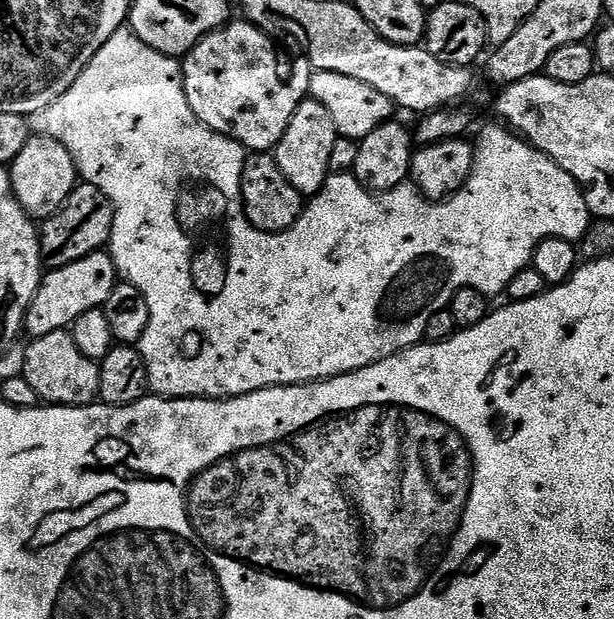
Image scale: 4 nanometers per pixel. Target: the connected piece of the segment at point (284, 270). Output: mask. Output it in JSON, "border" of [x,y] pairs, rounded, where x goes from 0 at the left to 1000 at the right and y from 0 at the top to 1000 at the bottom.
{"border":[[[213,48],[186,50],[181,61],[148,94],[148,100],[122,126],[122,132],[83,171],[44,189],[49,215],[90,223],[109,239],[109,249],[125,270],[125,283],[148,300],[161,300],[184,334],[184,363],[174,405],[182,414],[191,444],[202,457],[220,462],[233,481],[239,481],[243,519],[226,557],[233,585],[243,599],[243,625],[257,640],[285,646],[365,646],[376,640],[409,637],[415,630],[467,624],[469,620],[507,620],[511,614],[536,614],[586,595],[604,591],[632,575],[642,575],[660,562],[669,562],[692,549],[695,520],[702,507],[726,502],[741,475],[756,465],[772,465],[798,481],[821,473],[832,449],[845,436],[870,425],[873,401],[888,386],[920,386],[945,391],[959,372],[963,344],[946,299],[923,281],[904,260],[849,225],[840,213],[822,204],[790,207],[774,226],[774,262],[761,294],[728,323],[707,326],[691,321],[671,300],[638,304],[635,310],[606,312],[590,304],[572,281],[542,281],[526,302],[492,334],[490,349],[466,375],[423,375],[399,349],[399,328],[393,323],[393,283],[399,273],[402,242],[375,220],[344,210],[311,178],[301,141],[295,131],[295,103],[283,92],[246,81]]]}

